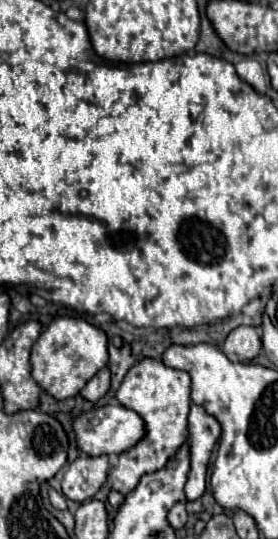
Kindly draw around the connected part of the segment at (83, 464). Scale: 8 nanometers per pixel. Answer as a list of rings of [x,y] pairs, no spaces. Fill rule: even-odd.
[[[79,456],[69,464],[61,488],[69,500],[85,502],[91,500],[97,490],[105,484],[109,470],[107,456]]]

